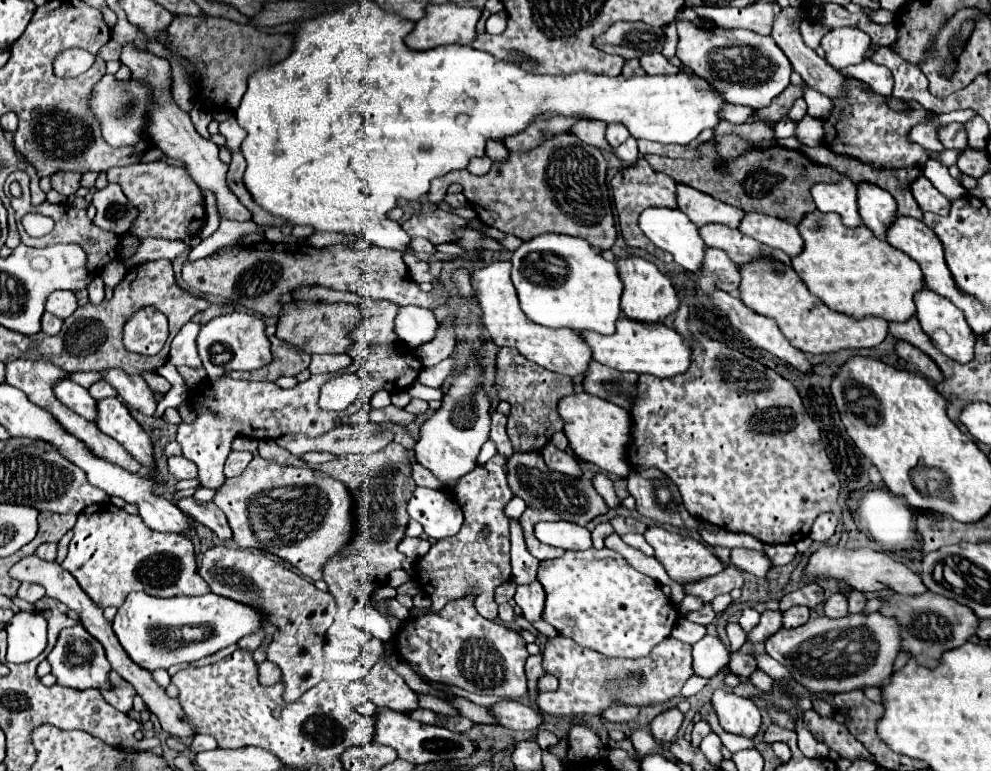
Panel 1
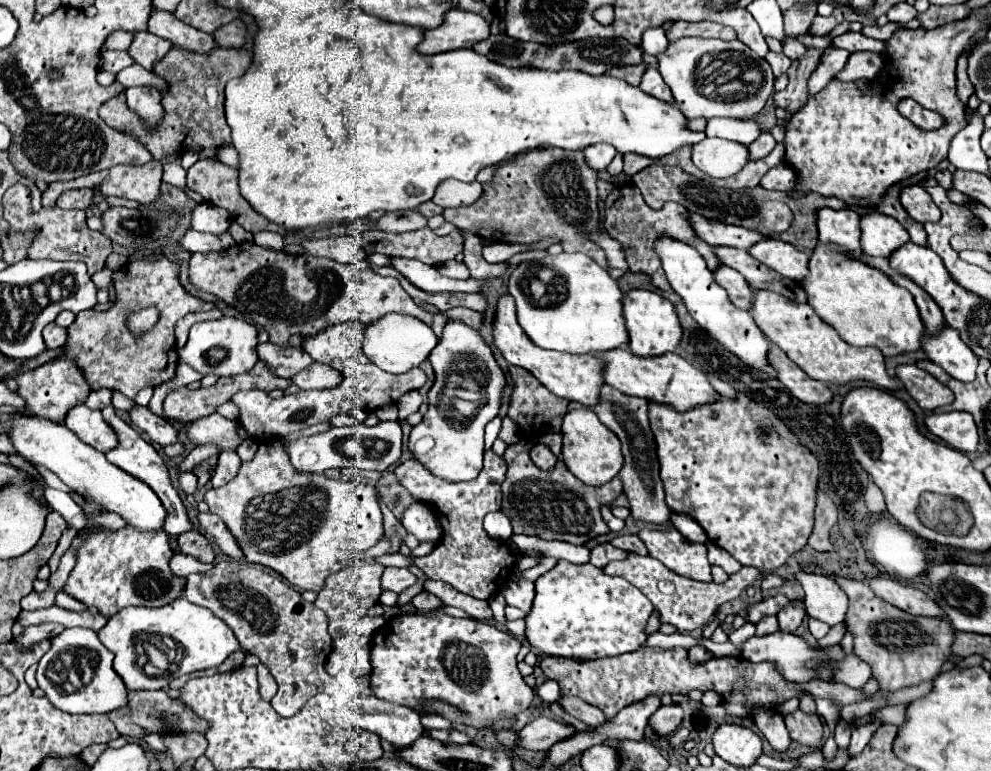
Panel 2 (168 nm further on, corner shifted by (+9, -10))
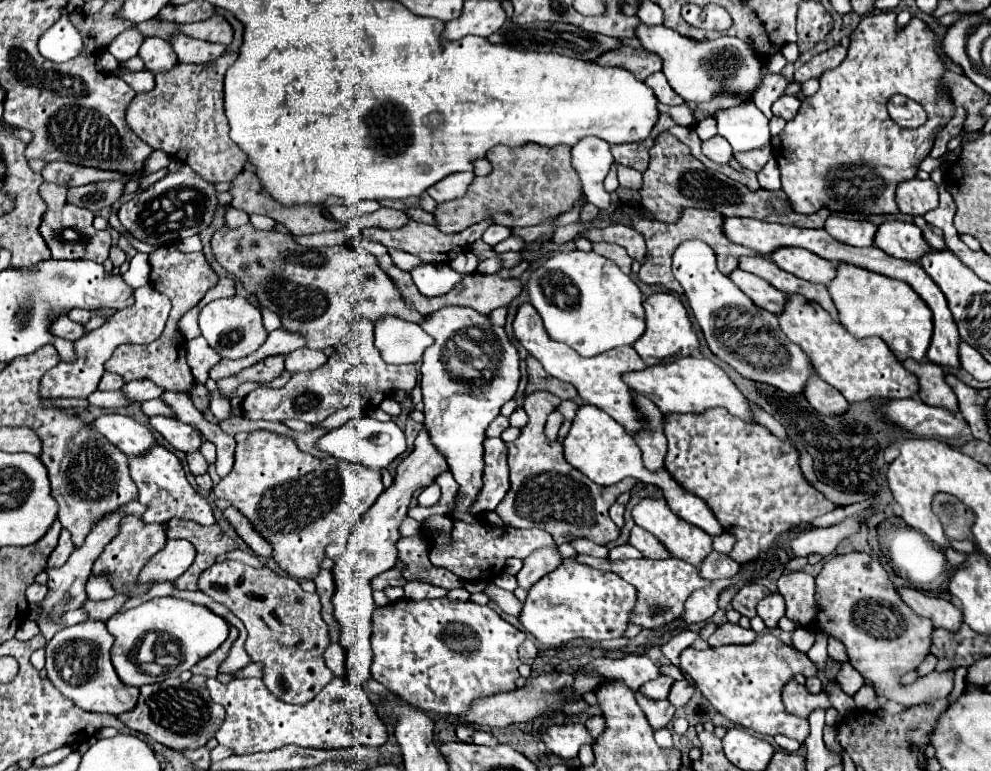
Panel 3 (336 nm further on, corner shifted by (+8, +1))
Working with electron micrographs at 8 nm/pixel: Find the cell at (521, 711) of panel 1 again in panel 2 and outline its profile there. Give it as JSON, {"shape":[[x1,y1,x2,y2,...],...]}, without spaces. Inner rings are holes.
{"shape":[[539,716,531,724,527,724,523,730,519,730,517,746,527,750,541,750,545,752,553,742,559,742,561,738,569,738,569,734,575,734,577,730,567,724,559,724,551,718]]}

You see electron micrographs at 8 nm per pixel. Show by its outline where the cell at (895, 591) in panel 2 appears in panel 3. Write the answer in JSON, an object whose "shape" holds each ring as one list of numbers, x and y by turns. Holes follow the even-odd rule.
{"shape":[[908,587,898,589,898,593,902,595,902,599,904,599,918,615,932,619,934,627,946,629,946,631,950,631,950,633,954,633,954,631,960,629,960,625,962,625,962,611,956,609,950,601,946,601,946,599,942,599,942,597,928,595,928,593,918,591,918,589,908,589]]}

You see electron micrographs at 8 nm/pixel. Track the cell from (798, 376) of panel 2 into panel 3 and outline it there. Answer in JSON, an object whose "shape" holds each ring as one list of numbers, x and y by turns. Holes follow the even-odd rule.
{"shape":[[816,373,810,377,810,383,806,387,806,399,808,403,822,415,828,417,838,417,844,415,850,407,850,403,840,395,838,389,830,387,828,383,824,383]]}

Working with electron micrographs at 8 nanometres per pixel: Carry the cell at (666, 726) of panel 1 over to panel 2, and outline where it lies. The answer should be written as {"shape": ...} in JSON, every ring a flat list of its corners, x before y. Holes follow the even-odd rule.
{"shape":[[661,706,649,720,649,726,659,738,667,738,679,728,681,720,683,720,683,710,679,706]]}

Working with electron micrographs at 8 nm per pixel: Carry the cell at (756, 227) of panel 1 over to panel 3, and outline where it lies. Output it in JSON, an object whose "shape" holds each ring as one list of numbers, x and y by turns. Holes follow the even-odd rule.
{"shape":[[782,247,770,257,780,269,810,283,828,285,836,277,836,265,832,261,822,259,810,251,802,251,798,247]]}

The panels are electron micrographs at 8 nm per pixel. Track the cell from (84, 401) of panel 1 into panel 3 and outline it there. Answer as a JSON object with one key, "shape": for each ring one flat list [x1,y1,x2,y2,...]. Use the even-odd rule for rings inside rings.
{"shape":[[118,413,102,415,92,423,92,427,128,457,144,455,156,443,152,431,128,415,118,415]]}

